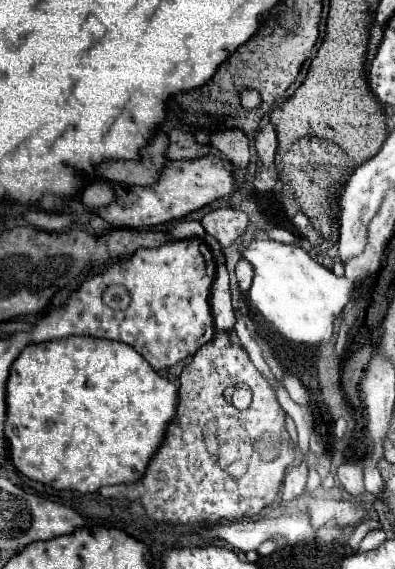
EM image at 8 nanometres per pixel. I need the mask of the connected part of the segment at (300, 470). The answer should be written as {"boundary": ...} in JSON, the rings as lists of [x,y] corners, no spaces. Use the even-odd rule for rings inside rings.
{"boundary":[[[300,463],[296,467],[292,467],[282,483],[282,501],[292,501],[296,497],[300,497],[306,489],[306,479],[308,479],[308,467],[306,463]]]}

